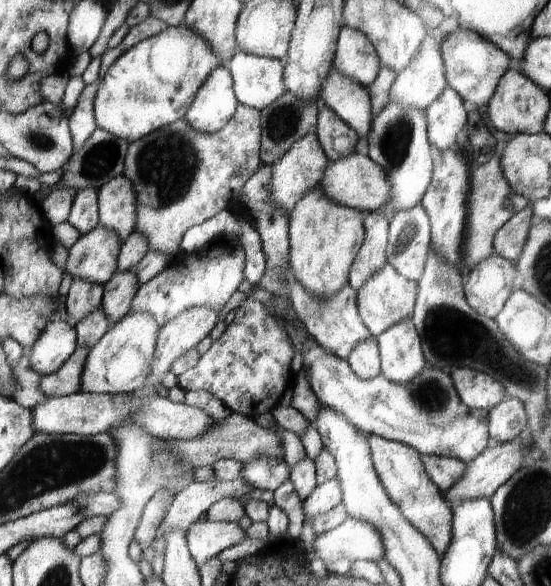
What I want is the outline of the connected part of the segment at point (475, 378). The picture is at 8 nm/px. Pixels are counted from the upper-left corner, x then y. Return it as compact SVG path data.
M455 367L449 371L458 389L459 398L467 406L490 411L505 400L506 387L491 375L469 367Z

